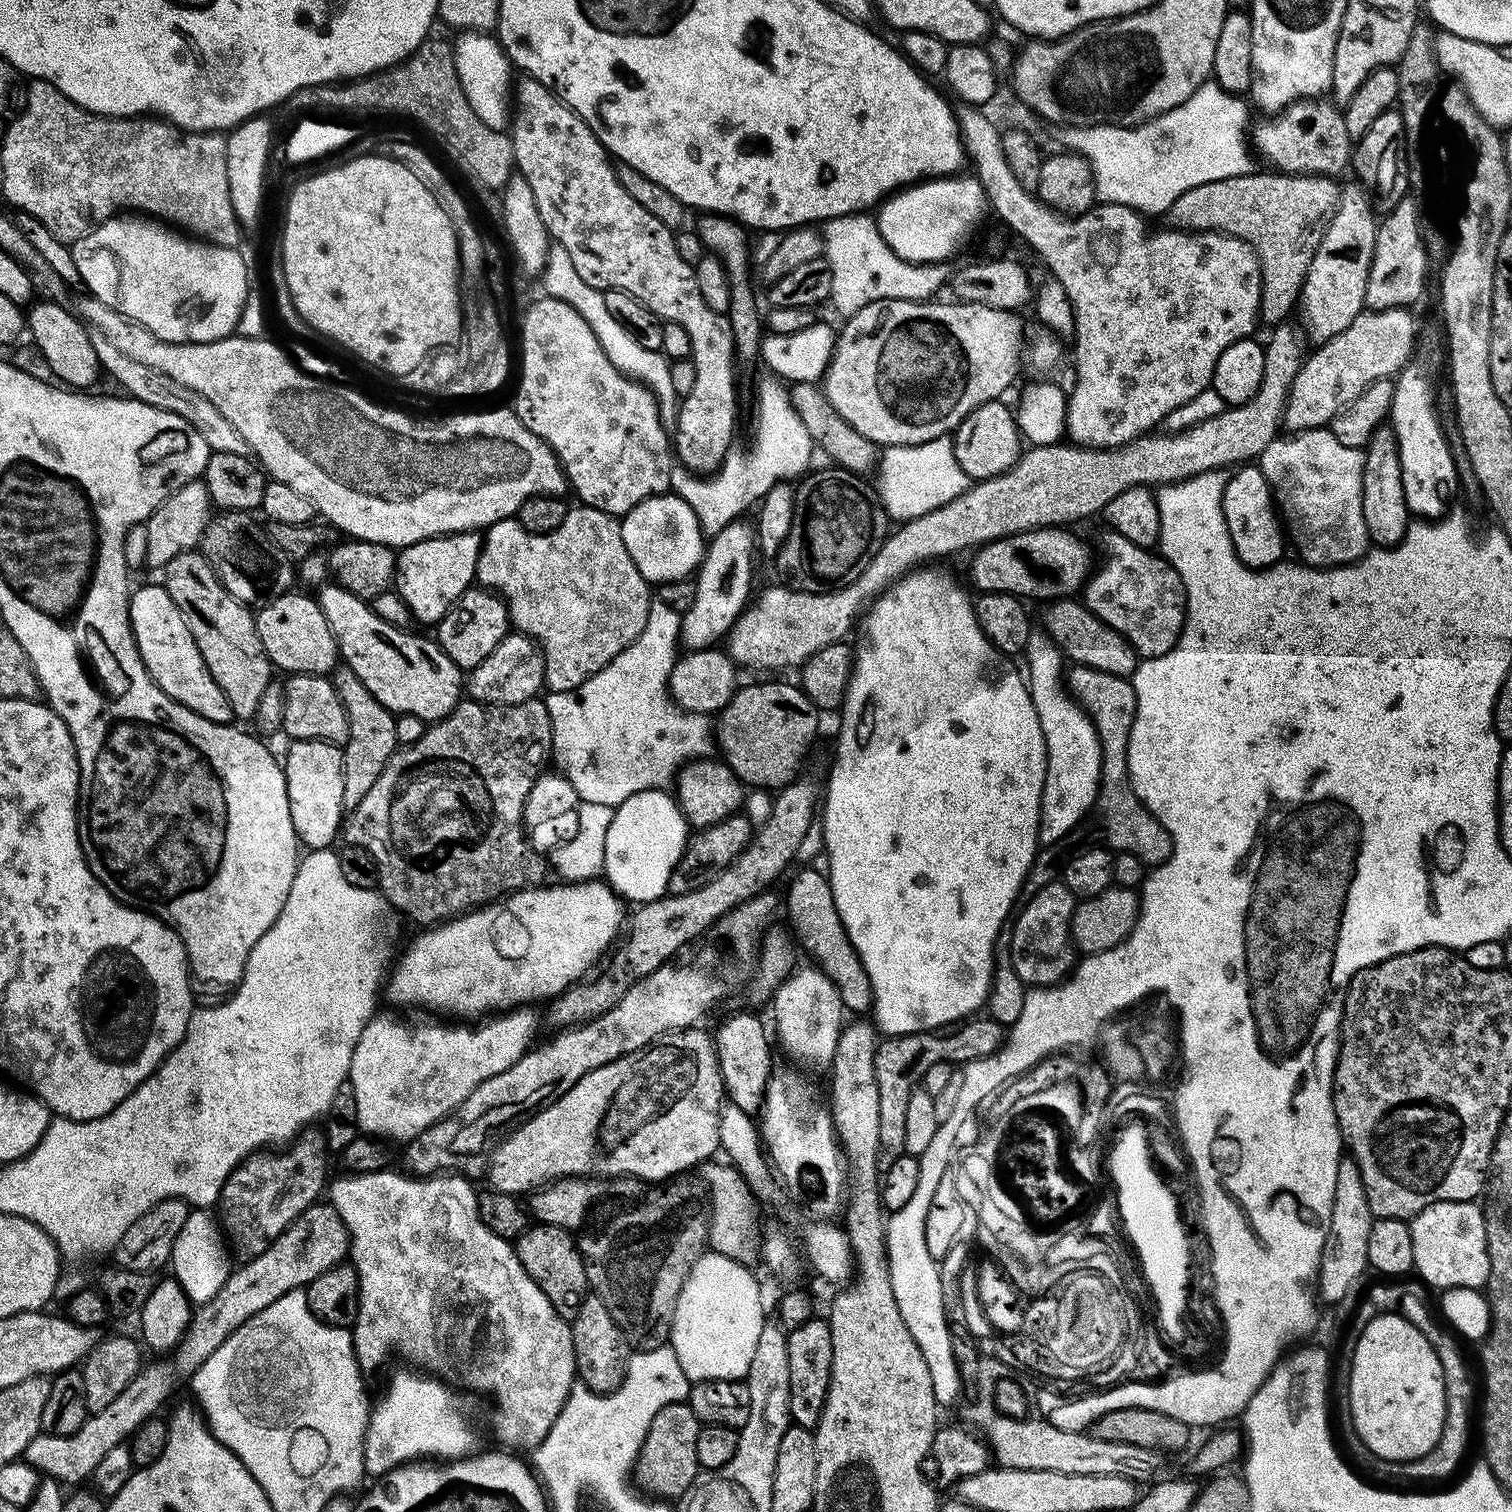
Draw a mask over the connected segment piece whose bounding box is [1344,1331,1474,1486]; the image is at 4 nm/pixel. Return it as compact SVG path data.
M1451 1331L1444 1332L1438 1339L1438 1351L1440 1362L1444 1366L1444 1393L1446 1394L1446 1418L1442 1426L1442 1434L1430 1450L1417 1460L1384 1460L1380 1456L1374 1456L1369 1452L1361 1440L1360 1435L1354 1430L1348 1430L1344 1440L1348 1443L1347 1455L1360 1460L1360 1464L1368 1472L1373 1472L1380 1480L1385 1480L1385 1485L1400 1486L1403 1480L1444 1480L1460 1464L1464 1451L1468 1448L1468 1431L1474 1428L1474 1418L1470 1416L1472 1410L1472 1384L1468 1381L1468 1372L1464 1369L1464 1360L1460 1357L1460 1348L1456 1345L1457 1337Z

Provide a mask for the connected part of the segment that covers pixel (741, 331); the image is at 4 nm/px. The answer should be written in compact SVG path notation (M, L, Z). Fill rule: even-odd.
M704 214L699 217L698 233L705 249L711 255L717 256L726 270L728 280L732 284L730 290L730 304L726 313L728 321L732 323L734 346L737 361L756 360L760 354L762 339L762 316L756 313L756 296L744 283L748 280L748 236L744 225L737 224L727 216ZM761 328L761 332L760 332Z

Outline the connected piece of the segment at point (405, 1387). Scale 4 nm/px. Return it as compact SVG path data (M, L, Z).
M416 1370L408 1371L412 1372L393 1374L392 1388L381 1394L380 1401L377 1404L375 1401L368 1413L362 1455L369 1477L383 1478L401 1464L421 1458L463 1458L473 1451L476 1436L467 1418L460 1413L457 1393L439 1378Z

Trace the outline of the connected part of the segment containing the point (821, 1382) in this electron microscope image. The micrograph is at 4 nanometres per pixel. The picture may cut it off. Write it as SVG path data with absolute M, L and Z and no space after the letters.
M811 1318L787 1333L790 1360L790 1414L793 1425L815 1429L822 1418L832 1369L832 1339L827 1319Z

